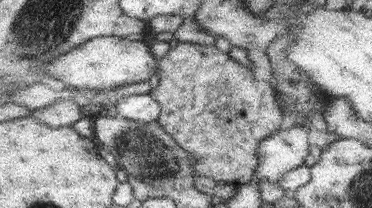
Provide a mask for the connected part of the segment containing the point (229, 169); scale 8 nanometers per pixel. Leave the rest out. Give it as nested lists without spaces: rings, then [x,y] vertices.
[[[179,43],[162,58],[159,66],[159,85],[151,91],[154,100],[161,104],[158,122],[164,132],[197,158],[195,173],[220,183],[250,184],[259,167],[261,144],[276,135],[284,122],[284,112],[273,84],[256,80],[250,68],[236,62],[215,45]]]

